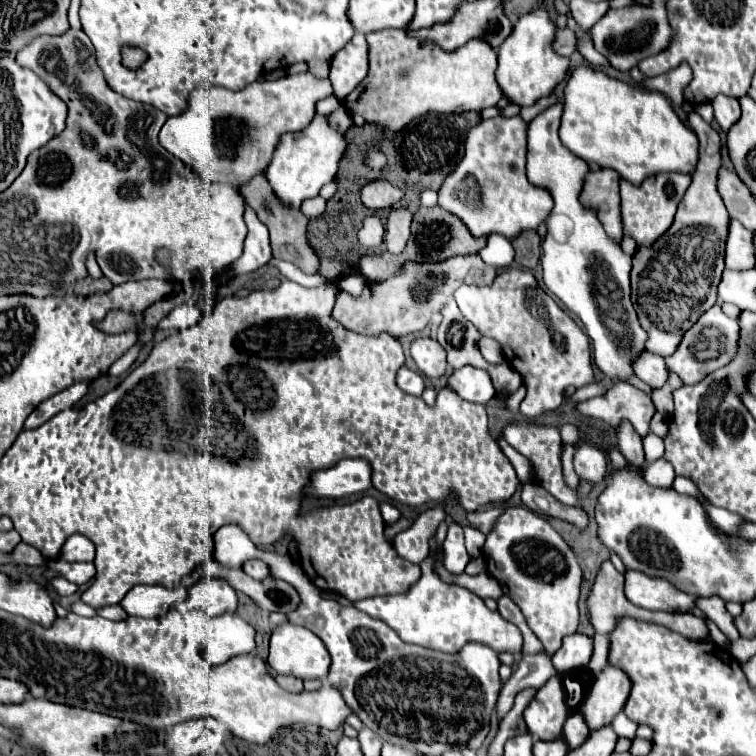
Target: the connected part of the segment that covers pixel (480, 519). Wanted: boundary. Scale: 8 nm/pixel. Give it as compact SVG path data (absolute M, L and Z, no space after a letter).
M493 507L486 511L476 511L473 513L467 514L467 520L469 525L477 527L478 530L483 531L487 535L495 525L497 517L504 512L504 509L501 507Z

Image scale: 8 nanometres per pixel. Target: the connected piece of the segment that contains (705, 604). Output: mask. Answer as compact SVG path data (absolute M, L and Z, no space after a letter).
M707 597L707 599L699 599L697 607L725 633L725 637L729 641L737 641L739 639L739 631L735 629L733 623L733 615L725 609L725 601L721 597Z

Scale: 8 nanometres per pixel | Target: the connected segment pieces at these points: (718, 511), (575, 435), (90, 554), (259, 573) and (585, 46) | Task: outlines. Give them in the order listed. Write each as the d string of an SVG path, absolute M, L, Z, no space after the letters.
M705 505L705 509L707 509L707 513L709 513L709 517L713 519L713 523L719 527L719 529L723 529L725 533L735 533L735 529L739 529L739 521L743 519L741 515L737 515L737 513L731 513L731 511L727 511L727 509L721 509L721 507L715 507L715 505Z
M571 423L561 425L561 439L563 439L563 443L567 443L567 445L575 445L577 439L579 439L579 427L575 427L575 425L571 425Z
M71 535L62 547L61 559L67 562L93 562L95 545L81 535Z
M249 559L243 563L243 571L247 575L251 575L253 579L263 579L263 577L269 577L271 571L269 571L269 565L261 559Z
M567 15L567 28L577 33L578 51L590 64L594 66L609 65L607 59L594 48L588 32L579 28L571 15Z

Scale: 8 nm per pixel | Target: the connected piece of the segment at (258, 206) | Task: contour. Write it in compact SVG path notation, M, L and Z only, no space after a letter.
M261 173L259 177L253 177L247 185L243 185L241 189L245 201L249 203L251 209L255 209L257 217L261 219L261 223L267 225L269 235L271 235L271 249L273 249L273 257L281 259L281 261L289 261L293 265L297 265L301 271L315 275L319 271L319 257L313 251L313 247L307 241L307 217L301 213L301 209L287 209L287 205L283 205L275 193L271 193L271 185L265 177L265 173Z

